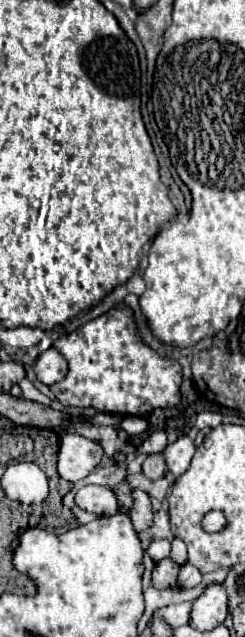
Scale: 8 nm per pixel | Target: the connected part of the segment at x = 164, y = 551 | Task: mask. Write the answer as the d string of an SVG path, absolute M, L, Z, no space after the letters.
M155 539L155 541L149 545L147 553L149 553L151 559L157 563L157 561L169 557L169 553L171 553L171 541L169 541L169 539Z

